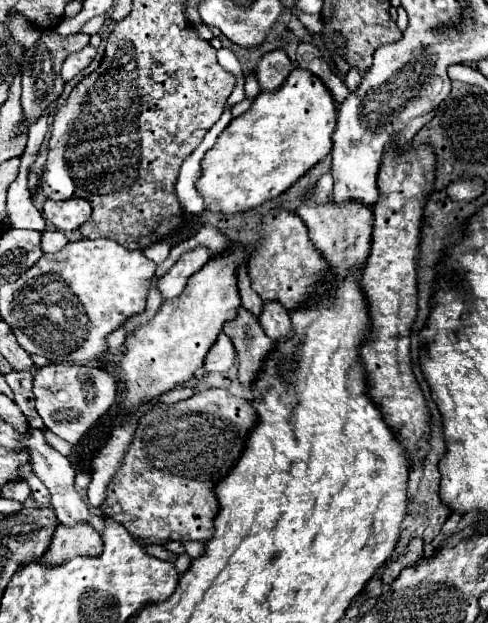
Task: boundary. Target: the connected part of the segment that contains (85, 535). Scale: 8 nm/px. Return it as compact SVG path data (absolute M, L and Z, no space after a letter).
M78 522L78 526L58 526L50 544L50 550L40 558L46 564L64 564L66 560L82 554L82 556L98 556L102 552L102 538L100 534L86 522Z

